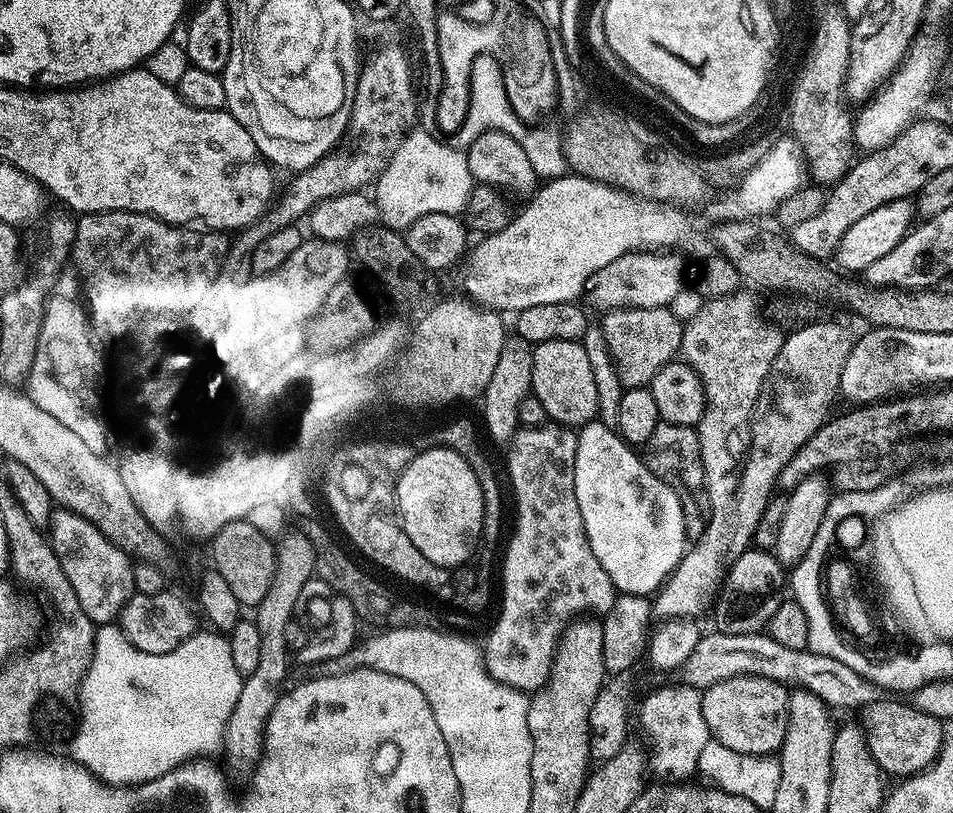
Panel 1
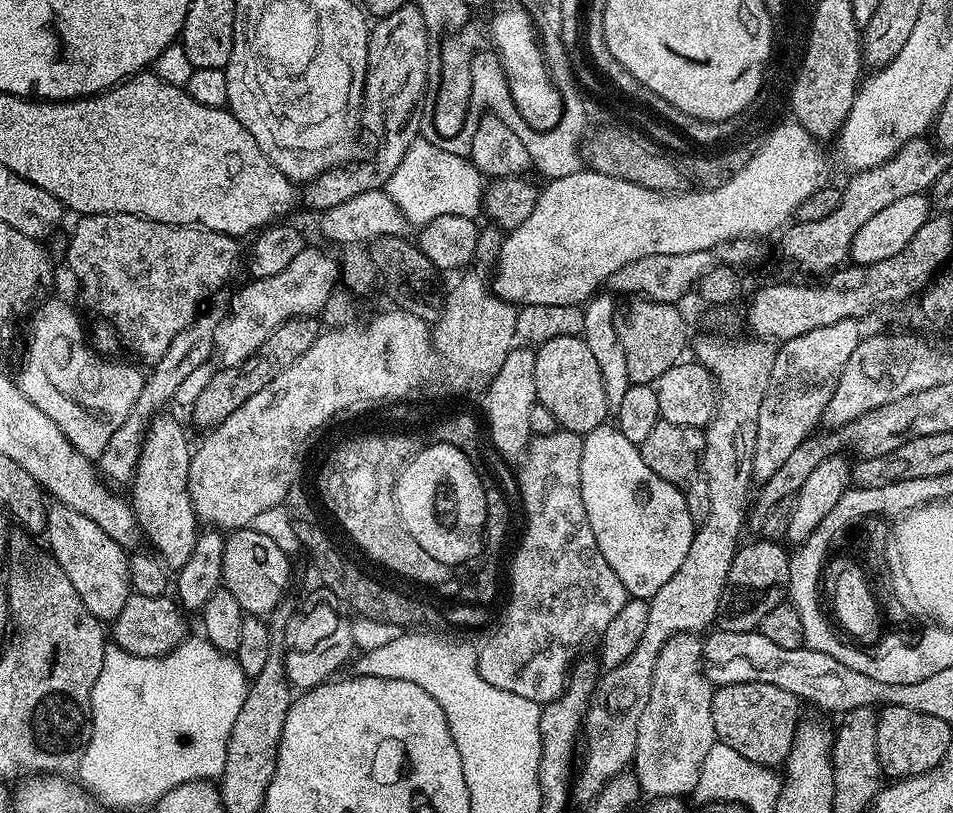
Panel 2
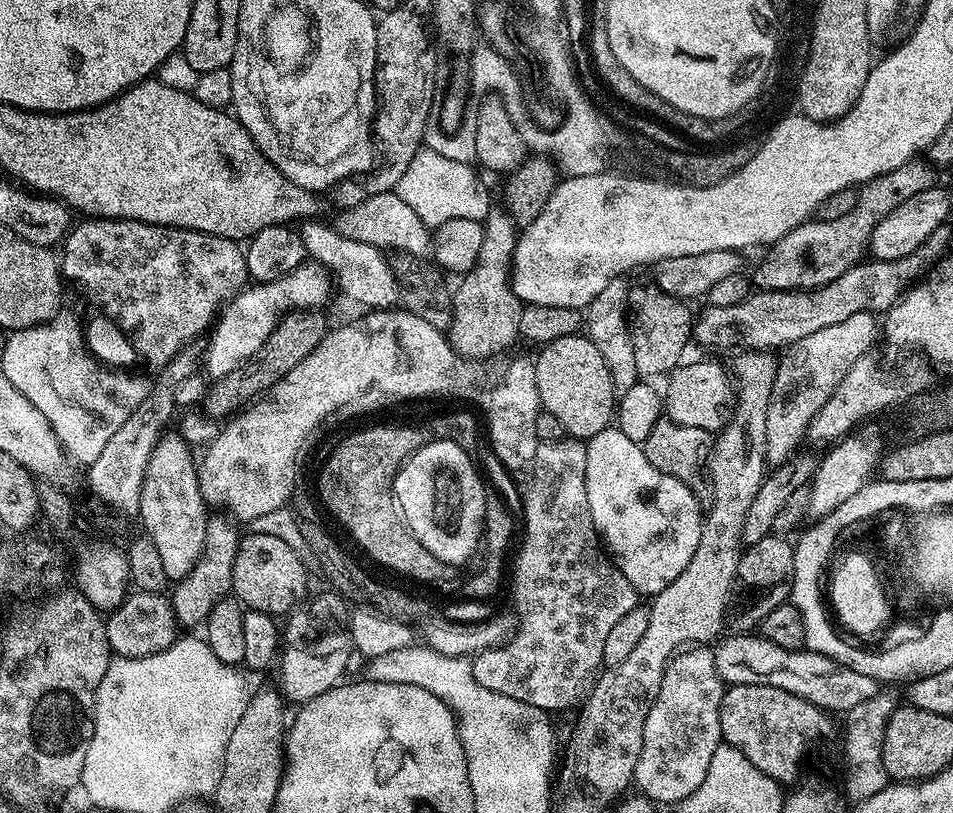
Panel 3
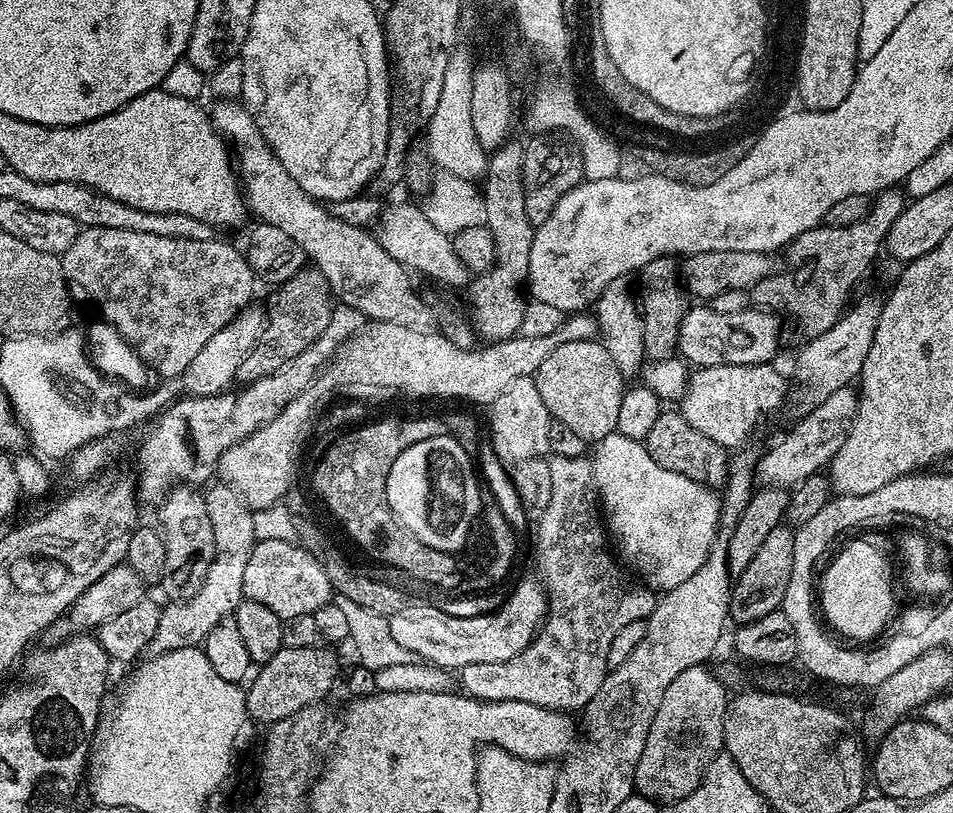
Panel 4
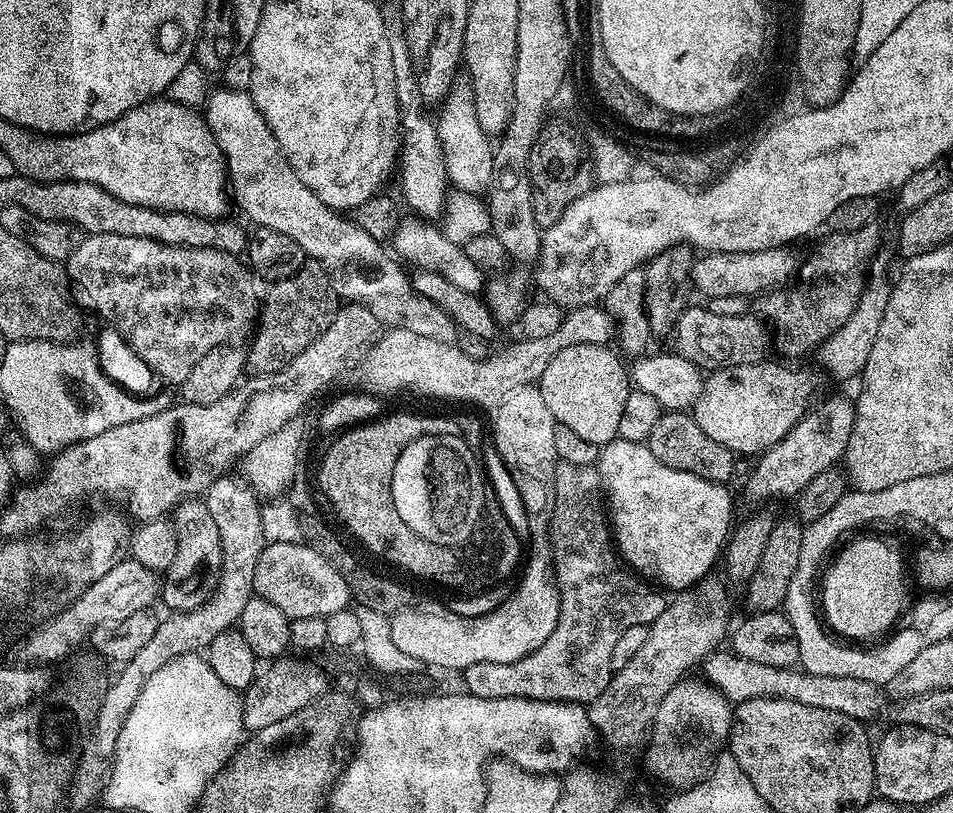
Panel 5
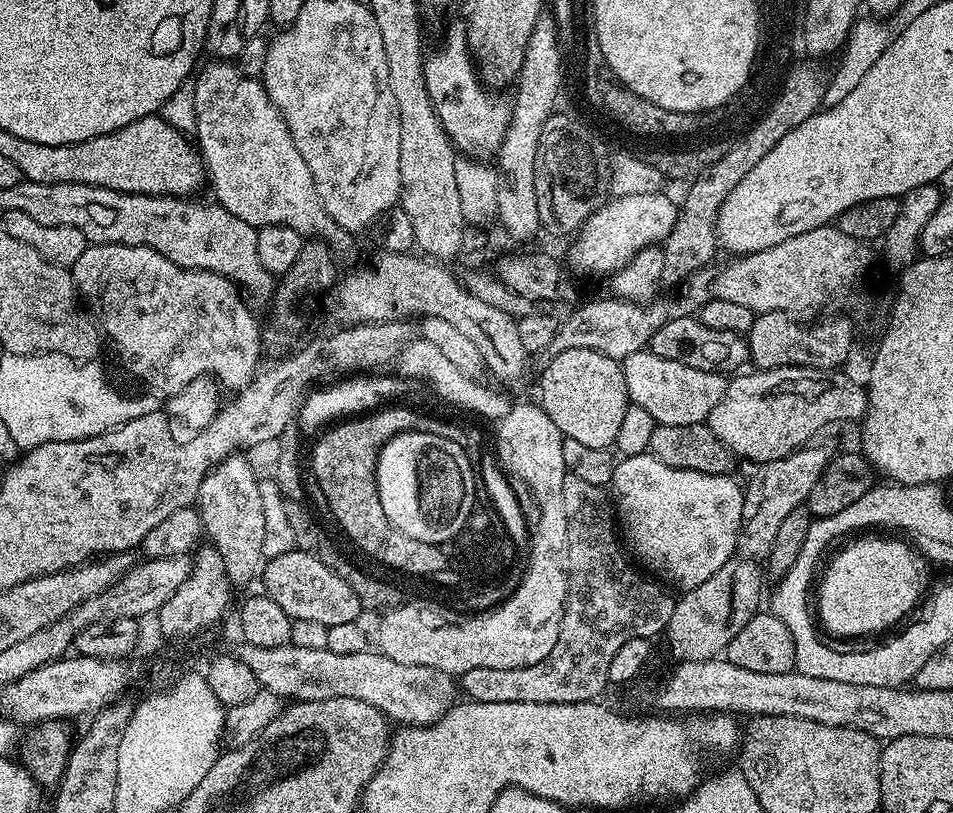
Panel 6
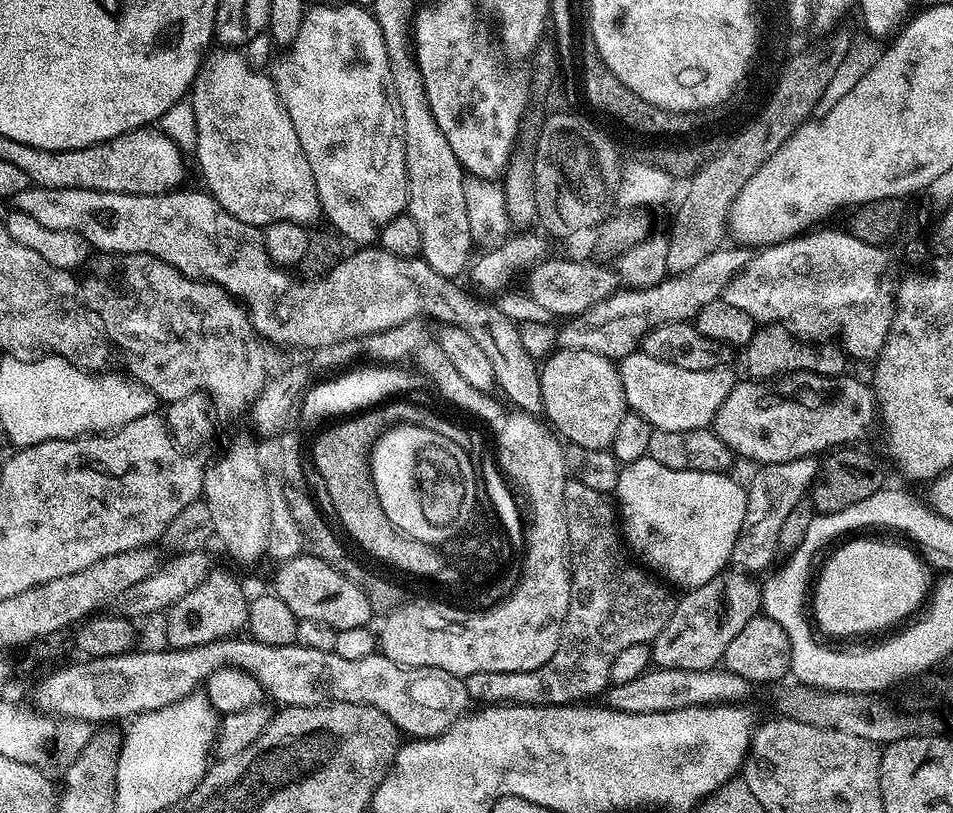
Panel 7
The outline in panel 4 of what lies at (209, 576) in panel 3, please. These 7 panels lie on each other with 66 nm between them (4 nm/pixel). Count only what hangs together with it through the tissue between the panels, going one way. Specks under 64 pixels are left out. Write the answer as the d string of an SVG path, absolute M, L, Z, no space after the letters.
M223 482L217 485L217 488L209 487L209 492L203 493L206 514L210 514L210 526L214 526L216 556L212 559L212 565L198 594L194 594L189 600L168 602L161 607L158 630L154 632L154 638L146 649L149 657L155 658L174 650L203 645L210 630L229 619L240 601L245 599L242 578L246 574L246 562L250 562L252 547L257 542L253 509L249 508L248 503L233 488Z

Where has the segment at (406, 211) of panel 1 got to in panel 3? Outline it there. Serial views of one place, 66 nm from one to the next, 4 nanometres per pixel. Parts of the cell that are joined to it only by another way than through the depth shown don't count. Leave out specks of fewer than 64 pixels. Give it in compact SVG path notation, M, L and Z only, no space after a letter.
M421 148L416 152L395 191L429 228L437 228L457 218L483 221L492 207L489 192L469 164L442 158L437 152Z

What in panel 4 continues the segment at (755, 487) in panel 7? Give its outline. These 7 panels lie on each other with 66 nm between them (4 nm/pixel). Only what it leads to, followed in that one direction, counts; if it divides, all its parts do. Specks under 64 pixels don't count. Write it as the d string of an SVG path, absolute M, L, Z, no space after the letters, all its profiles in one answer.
M851 387L839 388L814 411L803 413L799 417L800 421L765 456L761 455L757 459L756 484L766 488L788 490L827 469L838 454L842 442L846 442L846 434L856 416L857 403L857 393Z

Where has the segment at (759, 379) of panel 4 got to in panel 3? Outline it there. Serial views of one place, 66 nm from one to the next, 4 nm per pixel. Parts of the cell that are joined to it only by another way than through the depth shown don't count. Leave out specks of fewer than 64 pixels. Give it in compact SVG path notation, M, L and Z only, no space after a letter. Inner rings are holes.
M704 358L693 364L681 363L667 377L668 396L663 397L667 419L678 422L682 426L698 426L698 430L719 433L730 420L730 405L734 400L734 380L719 364L719 359ZM729 376L729 377L728 377ZM733 388L733 392L732 392ZM729 403L729 406L728 406Z

